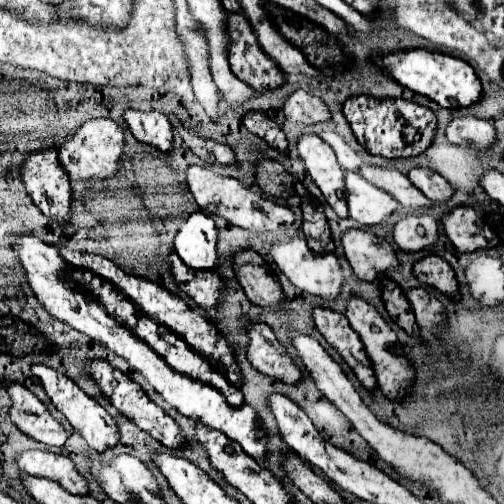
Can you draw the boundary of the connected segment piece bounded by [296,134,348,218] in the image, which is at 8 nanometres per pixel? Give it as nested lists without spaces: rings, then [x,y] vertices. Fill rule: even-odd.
[[[302,134],[296,140],[300,160],[306,164],[310,178],[322,190],[326,202],[334,208],[340,218],[346,218],[346,202],[342,196],[342,168],[336,162],[334,150],[316,134]]]

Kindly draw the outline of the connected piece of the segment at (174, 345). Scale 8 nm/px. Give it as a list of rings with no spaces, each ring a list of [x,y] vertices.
[[[152,322],[150,334],[144,334],[146,338],[142,338],[142,340],[146,344],[150,344],[150,348],[154,352],[158,352],[166,360],[166,364],[170,364],[170,368],[174,368],[194,380],[210,384],[212,388],[218,388],[226,396],[226,400],[230,400],[230,404],[242,404],[240,390],[236,386],[232,386],[218,370],[214,370],[204,356],[194,352],[182,338],[174,336],[174,332],[170,332],[170,328],[168,328],[168,334],[164,334],[156,328],[158,326]]]

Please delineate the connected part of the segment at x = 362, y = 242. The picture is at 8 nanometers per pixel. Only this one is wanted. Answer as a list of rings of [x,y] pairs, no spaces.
[[[346,230],[342,234],[342,248],[356,276],[368,282],[374,282],[380,272],[398,264],[394,248],[384,238],[368,230]]]

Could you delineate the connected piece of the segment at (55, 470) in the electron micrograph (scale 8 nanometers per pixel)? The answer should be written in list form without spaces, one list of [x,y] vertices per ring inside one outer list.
[[[26,450],[16,456],[16,464],[20,470],[26,470],[32,476],[48,478],[58,482],[62,488],[66,488],[72,494],[86,494],[86,480],[78,474],[74,464],[54,452],[44,452],[44,450]]]

